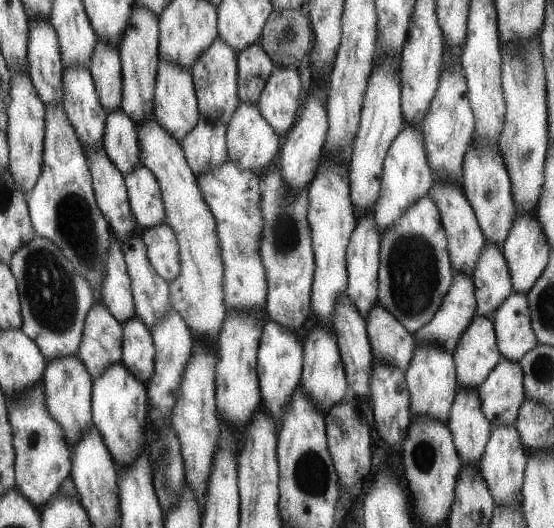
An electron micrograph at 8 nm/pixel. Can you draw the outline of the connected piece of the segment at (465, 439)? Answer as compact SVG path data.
M457 389L446 424L453 438L460 466L477 468L489 438L489 422L481 412L477 390Z

